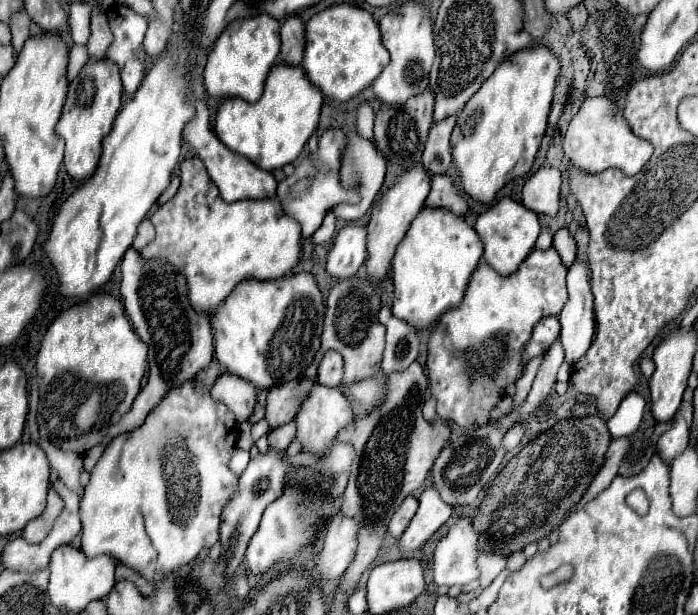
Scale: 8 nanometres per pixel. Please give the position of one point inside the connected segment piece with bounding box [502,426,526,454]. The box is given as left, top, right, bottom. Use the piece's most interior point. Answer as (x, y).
(512, 439)

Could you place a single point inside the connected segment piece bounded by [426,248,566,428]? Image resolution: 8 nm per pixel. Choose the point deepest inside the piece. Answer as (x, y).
(486, 332)

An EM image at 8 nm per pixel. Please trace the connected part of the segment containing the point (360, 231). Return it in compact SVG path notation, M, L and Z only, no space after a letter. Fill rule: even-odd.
M346 224L332 242L326 270L334 278L350 278L366 260L366 228Z

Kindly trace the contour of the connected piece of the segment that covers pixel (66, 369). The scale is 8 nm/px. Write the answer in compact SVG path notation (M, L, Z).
M94 294L88 302L64 310L50 326L42 340L36 370L42 378L38 426L40 436L64 452L86 454L92 446L102 444L108 428L116 424L140 392L140 380L146 370L146 344L134 332L124 306L110 294Z

